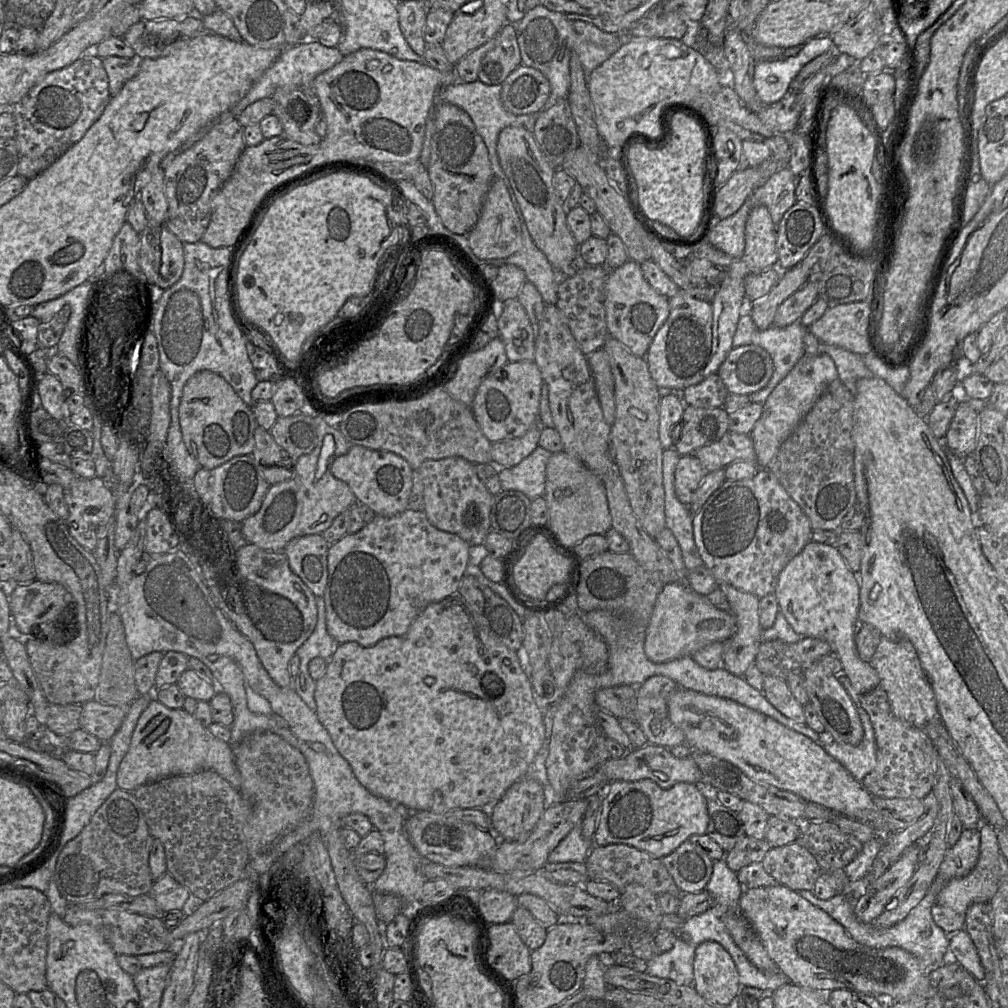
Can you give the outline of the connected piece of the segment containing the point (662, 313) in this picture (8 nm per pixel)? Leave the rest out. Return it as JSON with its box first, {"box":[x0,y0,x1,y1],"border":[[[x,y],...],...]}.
{"box":[604,260,670,358],"border":[[[633,260],[610,270],[605,283],[604,308],[610,336],[626,345],[633,354],[645,358],[654,336],[670,312],[668,297],[657,292],[647,282],[640,264]]]}

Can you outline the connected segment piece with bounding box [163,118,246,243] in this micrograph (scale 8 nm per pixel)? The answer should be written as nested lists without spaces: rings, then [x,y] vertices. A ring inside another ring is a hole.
[[[238,118],[215,124],[203,138],[176,155],[164,169],[164,192],[168,210],[164,226],[182,243],[196,243],[211,219],[211,200],[232,174],[235,164],[246,148],[244,127]]]

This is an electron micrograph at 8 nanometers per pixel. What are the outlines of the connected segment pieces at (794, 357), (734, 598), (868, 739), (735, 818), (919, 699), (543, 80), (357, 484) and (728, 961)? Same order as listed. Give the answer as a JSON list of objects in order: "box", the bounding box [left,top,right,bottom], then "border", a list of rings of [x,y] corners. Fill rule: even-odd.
[{"box":[732,315,807,404],"border":[[[751,315],[741,316],[733,337],[732,347],[737,348],[746,345],[756,345],[766,350],[771,356],[774,371],[767,385],[761,390],[749,395],[750,403],[764,404],[768,396],[783,380],[795,364],[805,355],[803,338],[807,332],[807,327],[796,321],[786,327],[776,327],[772,325],[766,330],[760,330],[753,322]]]},{"box":[717,583,763,677],"border":[[[719,583],[717,589],[727,598],[730,612],[736,619],[736,631],[724,643],[722,665],[733,675],[743,677],[754,664],[762,642],[763,631],[758,611],[760,598],[728,583]]]},{"box":[824,673,876,782],"border":[[[844,673],[836,675],[836,677],[855,705],[864,735],[858,745],[834,741],[825,745],[824,749],[830,756],[840,762],[856,780],[862,782],[865,776],[876,767],[875,732],[869,715],[861,706],[861,696],[855,692],[848,677]]]},{"box":[706,792,746,852],"border":[[[711,792],[707,793],[709,822],[706,835],[728,852],[734,848],[737,841],[746,836],[744,825],[738,812],[720,804]]]},{"box":[870,636,940,729],"border":[[[882,636],[870,664],[879,676],[879,686],[886,692],[896,717],[920,729],[940,719],[932,686],[921,667],[915,648],[908,640],[891,640]]]},{"box":[501,64,551,116],"border":[[[522,64],[501,85],[504,108],[517,116],[541,111],[551,92],[549,80],[541,71]]]},{"box":[330,445,413,516],"border":[[[352,445],[346,454],[333,460],[330,471],[350,487],[358,503],[367,505],[376,515],[394,516],[408,509],[413,470],[404,458],[393,452]]]},{"box":[693,943,741,1007],"border":[[[701,943],[694,955],[693,988],[706,1002],[734,1007],[741,985],[730,954],[718,943]]]}]

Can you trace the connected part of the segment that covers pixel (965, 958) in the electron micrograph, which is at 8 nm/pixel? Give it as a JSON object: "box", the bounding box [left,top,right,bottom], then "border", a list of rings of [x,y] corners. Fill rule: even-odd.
{"box":[949,930,985,983],"border":[[[960,930],[950,936],[949,949],[951,959],[969,972],[977,981],[983,983],[985,971],[977,949],[966,930]]]}

